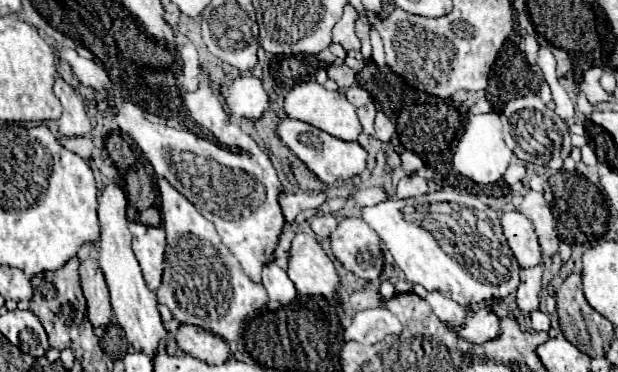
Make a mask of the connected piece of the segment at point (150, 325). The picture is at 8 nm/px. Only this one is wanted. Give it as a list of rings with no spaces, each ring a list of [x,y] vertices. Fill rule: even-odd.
[[[116,178],[116,180],[108,182],[98,196],[98,218],[100,218],[100,228],[102,228],[100,246],[98,246],[98,252],[100,252],[98,262],[106,276],[106,284],[110,288],[114,316],[116,316],[118,324],[122,326],[126,340],[134,346],[136,352],[154,356],[156,352],[166,348],[168,332],[160,320],[156,294],[152,290],[148,290],[148,286],[142,278],[140,266],[136,262],[136,256],[132,254],[132,244],[130,244],[132,234],[128,230],[126,206],[128,206],[128,200],[126,200],[126,192],[122,188],[122,180]]]

